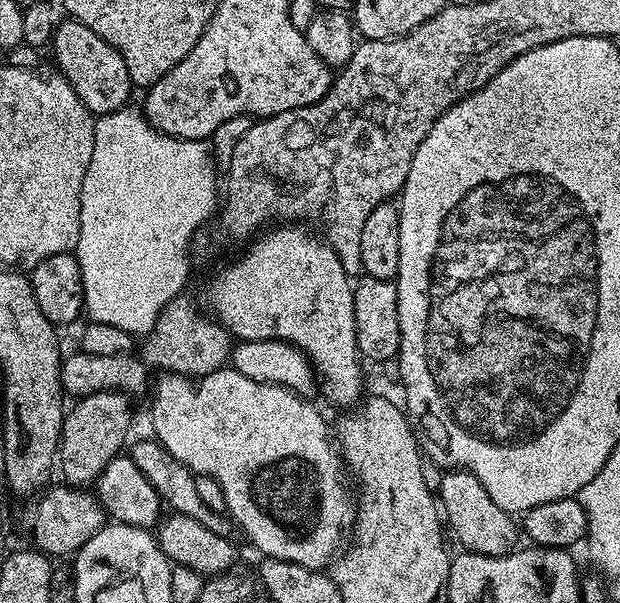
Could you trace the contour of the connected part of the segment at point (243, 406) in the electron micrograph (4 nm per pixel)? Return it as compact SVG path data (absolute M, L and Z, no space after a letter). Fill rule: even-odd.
M225 365L220 370L202 375L189 377L187 375L174 375L164 373L159 376L161 379L154 383L156 396L152 399L152 431L151 434L162 444L162 446L182 465L186 465L196 475L214 477L224 494L224 506L233 524L257 547L261 556L270 559L281 559L297 563L303 567L313 569L324 569L331 564L341 550L346 539L346 532L354 522L354 499L348 496L344 488L344 479L340 476L342 471L342 459L338 454L338 448L334 442L333 432L330 430L330 423L327 423L314 408L308 404L295 391L289 391L286 387L276 387L273 383L259 383L250 381L250 377L242 377L242 373L235 371L232 366Z

